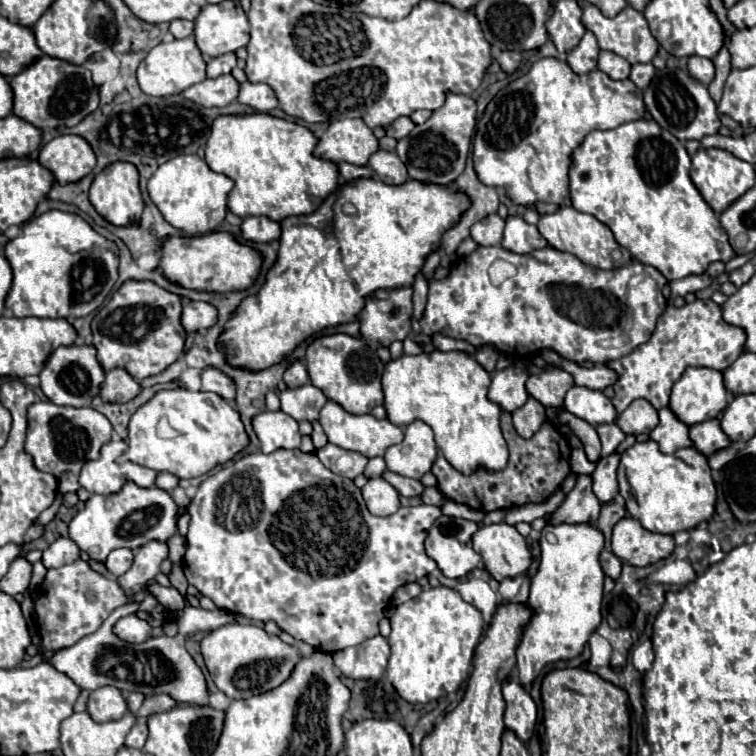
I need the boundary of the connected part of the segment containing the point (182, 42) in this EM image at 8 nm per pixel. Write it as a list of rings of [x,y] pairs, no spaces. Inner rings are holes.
[[[194,37],[174,39],[170,43],[156,45],[138,67],[140,89],[152,97],[166,97],[166,95],[182,93],[190,85],[196,85],[198,81],[204,81],[204,79],[206,79],[206,63],[202,59],[198,45],[194,43]]]

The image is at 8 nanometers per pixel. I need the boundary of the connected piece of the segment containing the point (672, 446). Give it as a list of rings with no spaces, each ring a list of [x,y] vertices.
[[[670,407],[660,409],[660,423],[658,427],[650,433],[650,437],[660,445],[660,451],[664,453],[674,453],[676,449],[682,447],[692,447],[694,441],[690,439],[690,427],[682,423]]]

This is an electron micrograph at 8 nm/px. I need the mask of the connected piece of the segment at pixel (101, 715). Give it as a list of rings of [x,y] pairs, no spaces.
[[[100,687],[96,691],[90,691],[88,713],[94,721],[108,723],[108,721],[122,719],[128,713],[128,705],[120,689]]]

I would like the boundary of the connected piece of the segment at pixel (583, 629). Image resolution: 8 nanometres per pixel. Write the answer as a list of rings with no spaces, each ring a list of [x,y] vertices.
[[[546,517],[546,527],[540,531],[540,565],[536,575],[530,583],[530,597],[528,607],[532,609],[530,621],[522,629],[522,639],[516,649],[516,667],[518,667],[518,681],[524,687],[530,687],[534,677],[544,669],[544,665],[562,661],[562,659],[574,659],[582,653],[588,637],[594,633],[594,629],[600,623],[600,601],[602,601],[602,583],[604,583],[604,571],[600,567],[600,551],[604,547],[604,535],[598,527],[590,523],[560,523],[550,525],[550,517]]]

